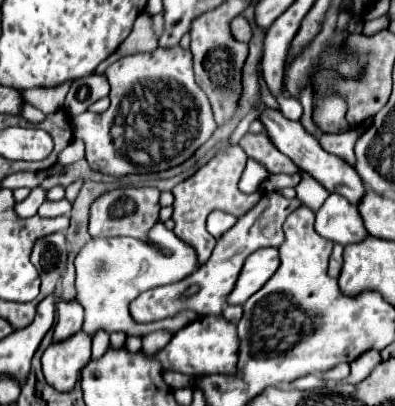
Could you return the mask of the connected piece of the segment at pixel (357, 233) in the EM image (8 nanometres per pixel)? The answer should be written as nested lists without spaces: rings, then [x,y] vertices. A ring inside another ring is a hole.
[[[331,193],[315,211],[315,231],[341,245],[357,243],[367,237],[367,229],[363,227],[357,207],[337,193]]]

